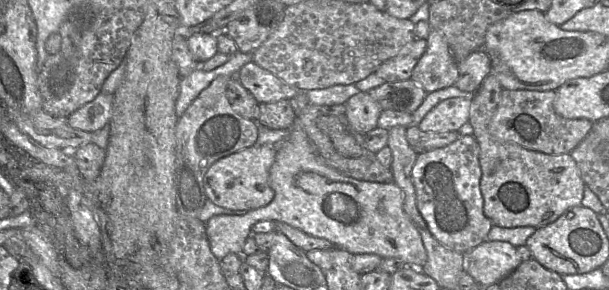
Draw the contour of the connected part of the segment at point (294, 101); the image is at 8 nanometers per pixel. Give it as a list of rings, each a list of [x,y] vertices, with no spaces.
[[[300,91],[289,100],[295,111],[295,121],[289,136],[276,150],[275,160],[269,170],[268,183],[274,191],[272,201],[261,208],[247,211],[244,215],[215,215],[206,222],[206,233],[211,251],[221,260],[229,253],[243,254],[246,239],[252,235],[252,226],[262,220],[287,223],[309,235],[326,239],[334,247],[352,255],[375,254],[381,258],[397,258],[408,267],[421,270],[427,261],[427,253],[421,235],[403,209],[402,190],[394,183],[361,181],[346,176],[329,167],[314,154],[308,136],[300,121],[301,112],[309,104],[307,91]]]

